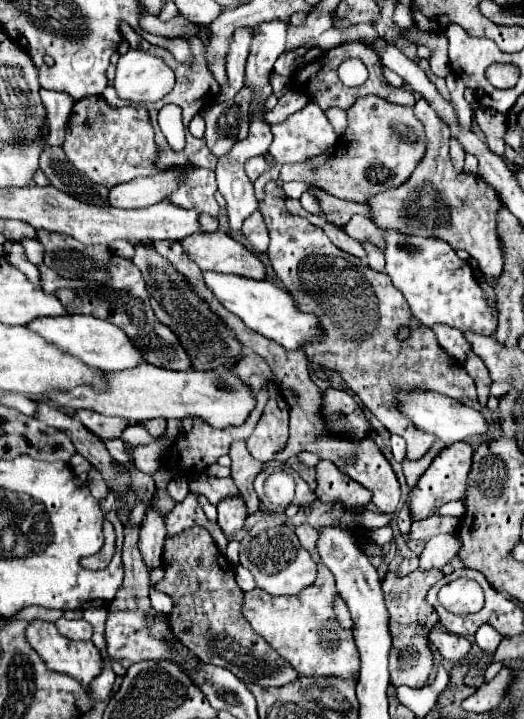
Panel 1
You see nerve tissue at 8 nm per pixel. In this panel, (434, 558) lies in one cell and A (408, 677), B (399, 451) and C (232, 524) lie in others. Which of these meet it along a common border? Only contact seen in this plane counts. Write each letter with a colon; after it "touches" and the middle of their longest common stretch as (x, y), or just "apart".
A: touches (429, 569)
B: apart
C: apart

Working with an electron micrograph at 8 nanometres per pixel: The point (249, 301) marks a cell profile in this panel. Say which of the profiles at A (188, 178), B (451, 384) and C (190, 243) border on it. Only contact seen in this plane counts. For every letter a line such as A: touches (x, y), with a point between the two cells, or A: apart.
A: apart
B: touches (304, 312)
C: touches (234, 274)

